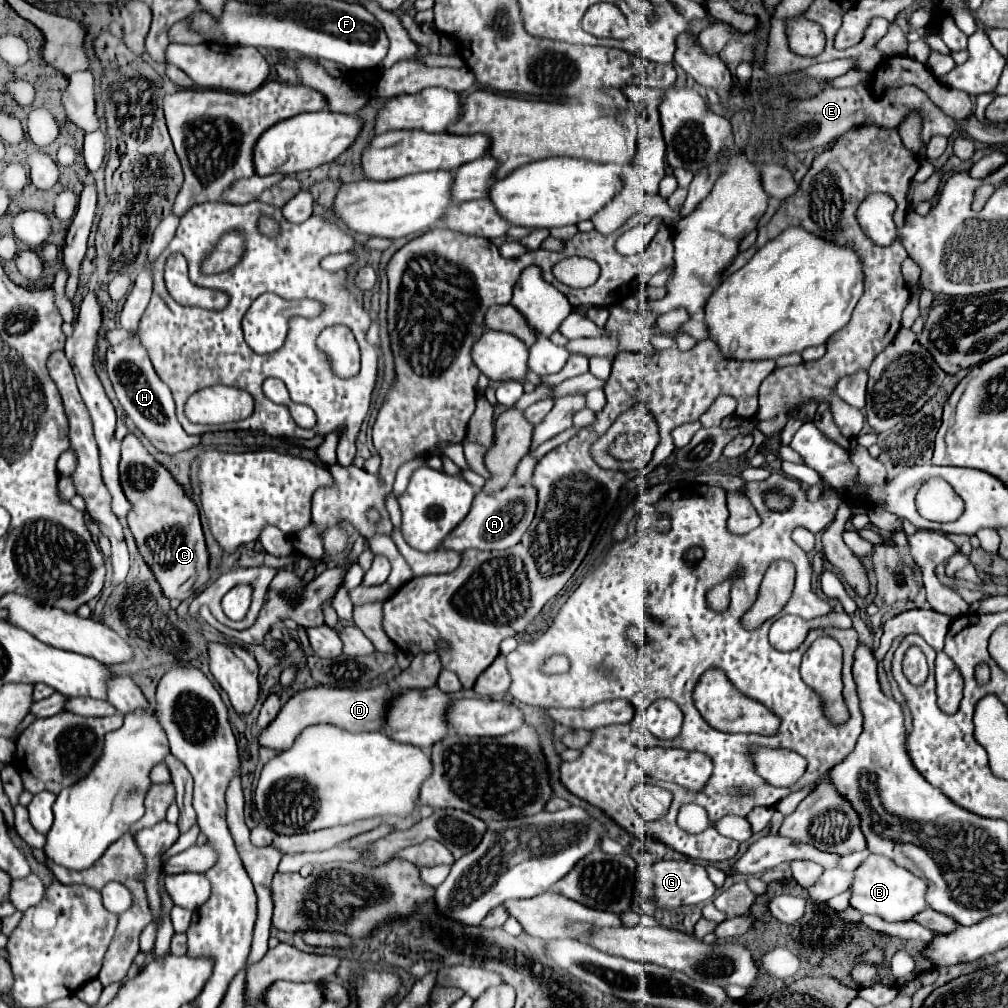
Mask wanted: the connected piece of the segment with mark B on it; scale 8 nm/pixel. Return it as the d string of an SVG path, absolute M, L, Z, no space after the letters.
M871 854L857 870L855 878L851 882L851 898L849 904L851 908L859 910L861 914L877 914L885 920L911 920L919 910L925 910L925 882L923 878L917 878L909 870L897 866L889 858L875 856Z

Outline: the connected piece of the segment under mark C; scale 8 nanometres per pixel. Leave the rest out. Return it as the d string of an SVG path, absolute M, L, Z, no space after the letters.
M127 434L121 442L121 486L129 502L135 506L129 514L129 526L137 540L139 552L151 566L155 578L169 598L185 600L203 588L201 576L209 576L209 554L197 504L185 494L185 488L171 472L155 462L137 436Z

